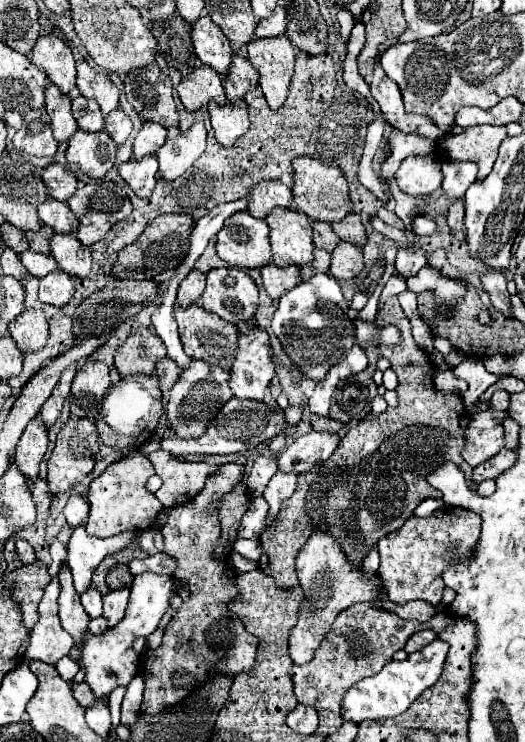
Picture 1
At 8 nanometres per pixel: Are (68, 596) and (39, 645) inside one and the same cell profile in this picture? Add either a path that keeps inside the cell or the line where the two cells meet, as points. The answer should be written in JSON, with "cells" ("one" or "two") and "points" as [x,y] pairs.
{"cells":"two","points":[[56,578],[60,583],[57,601],[61,625],[74,639],[74,645],[69,656]]}

